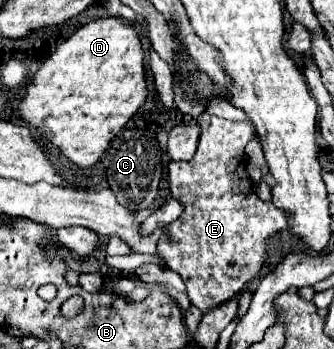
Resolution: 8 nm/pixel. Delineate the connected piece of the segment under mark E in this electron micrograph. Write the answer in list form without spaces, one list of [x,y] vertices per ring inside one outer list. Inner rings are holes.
[[[201,115],[201,139],[193,159],[171,161],[171,197],[183,205],[181,217],[159,237],[159,257],[181,275],[189,301],[203,313],[231,299],[265,263],[265,241],[283,233],[289,223],[283,211],[261,201],[245,169],[245,145],[255,137],[249,121],[227,121]]]

